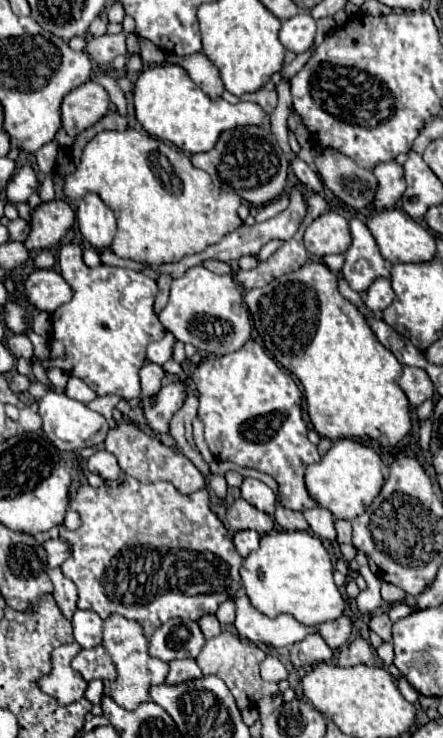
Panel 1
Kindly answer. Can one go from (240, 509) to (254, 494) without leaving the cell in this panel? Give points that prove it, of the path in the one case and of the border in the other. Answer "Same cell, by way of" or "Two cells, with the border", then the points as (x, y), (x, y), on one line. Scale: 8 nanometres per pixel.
Two cells, with the border (241, 497), (247, 500), (249, 504), (255, 506), (257, 510), (263, 511), (265, 514), (270, 514), (272, 517), (274, 517)

